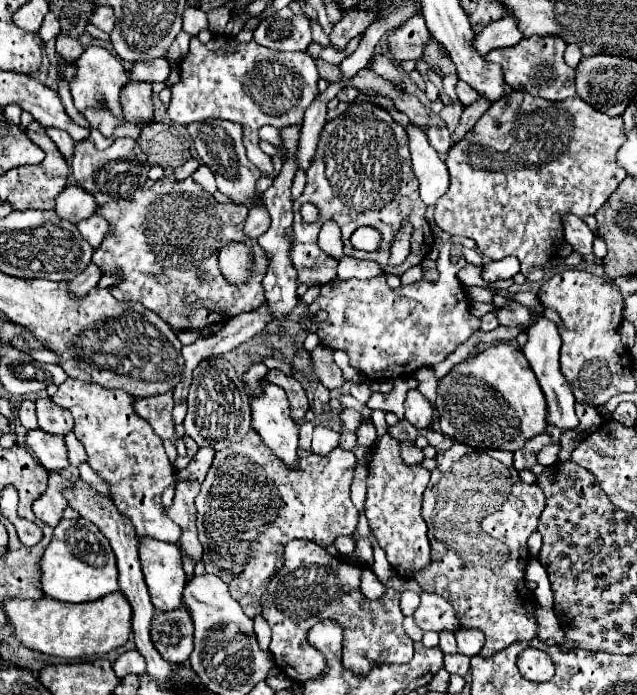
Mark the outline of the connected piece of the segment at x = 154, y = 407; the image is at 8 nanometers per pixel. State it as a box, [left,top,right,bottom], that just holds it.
[135,392,175,440]

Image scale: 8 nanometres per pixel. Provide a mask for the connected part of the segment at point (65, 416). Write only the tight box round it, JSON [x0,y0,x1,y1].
[37,398,73,434]

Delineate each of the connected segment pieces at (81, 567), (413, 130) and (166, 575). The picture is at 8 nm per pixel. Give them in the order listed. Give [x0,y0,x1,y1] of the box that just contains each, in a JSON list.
[[39,518,119,602],[407,126,449,204],[139,538,187,612]]

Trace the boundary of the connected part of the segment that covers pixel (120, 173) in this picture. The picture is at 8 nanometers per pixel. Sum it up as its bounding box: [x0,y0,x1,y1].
[71,138,149,206]

